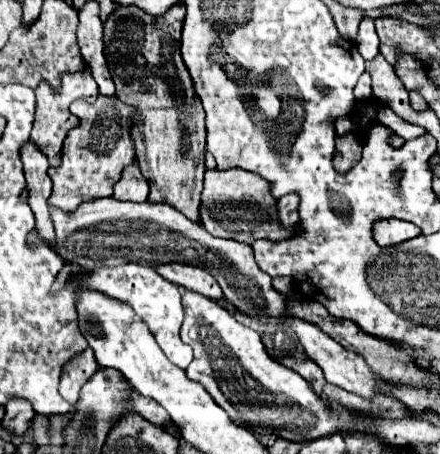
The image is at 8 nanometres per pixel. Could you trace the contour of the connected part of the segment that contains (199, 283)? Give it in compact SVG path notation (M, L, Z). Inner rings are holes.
M165 264L165 266L157 266L155 268L167 282L173 282L175 286L187 288L187 290L195 290L207 298L223 298L223 292L219 288L219 284L215 282L215 278L211 274L207 274L205 270L197 268L197 266L185 266L185 264Z

